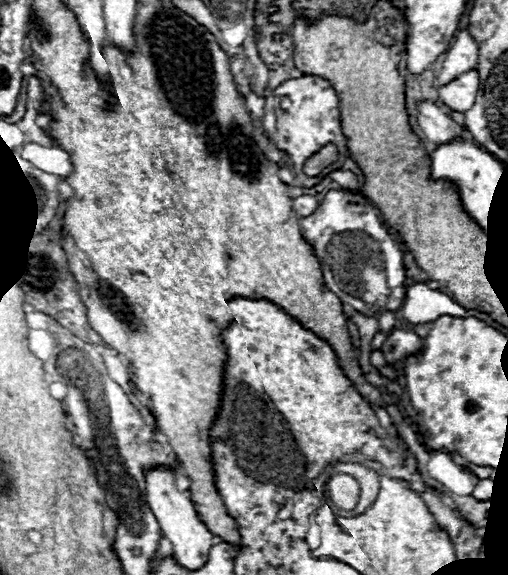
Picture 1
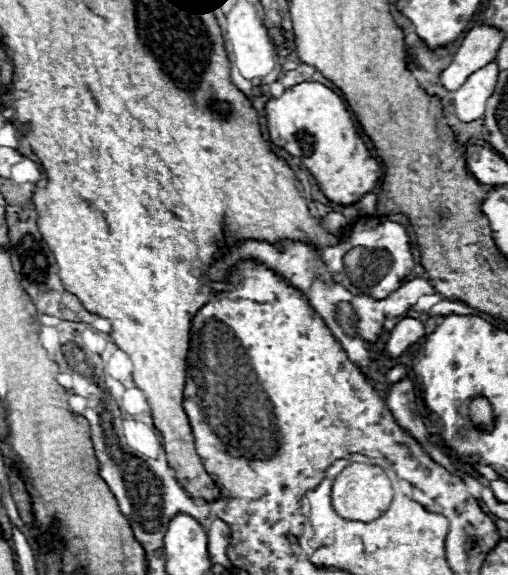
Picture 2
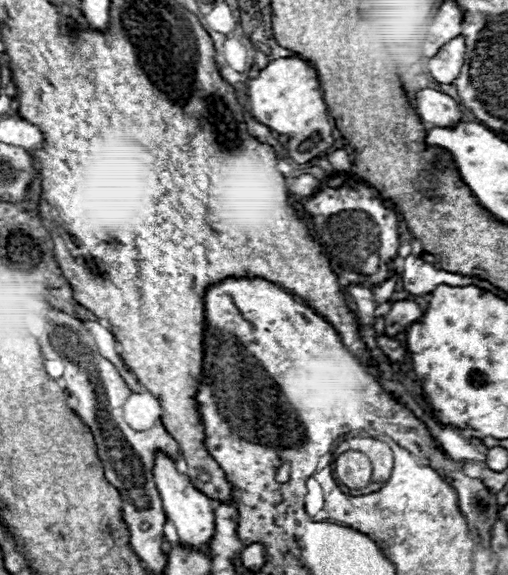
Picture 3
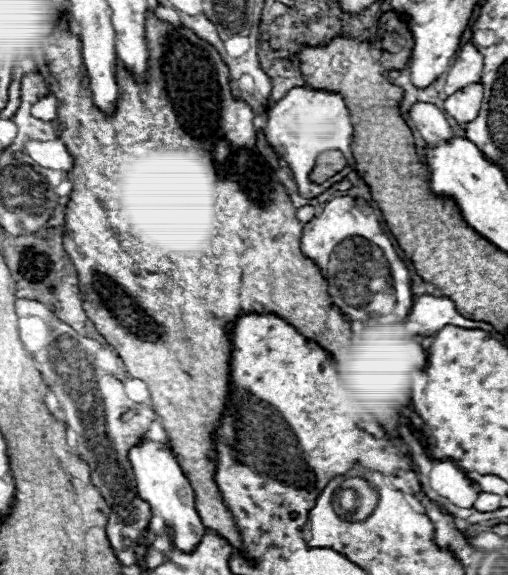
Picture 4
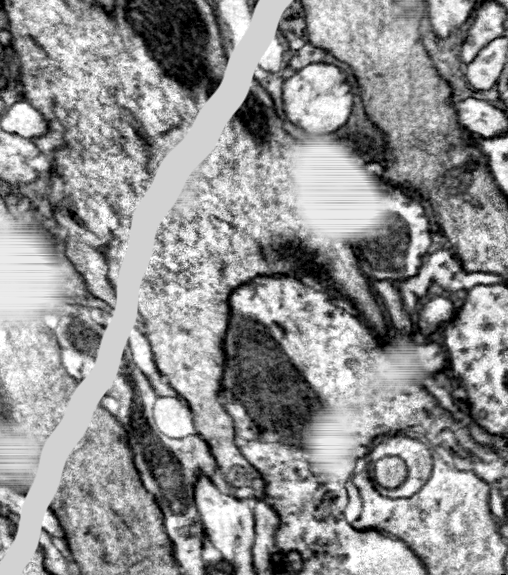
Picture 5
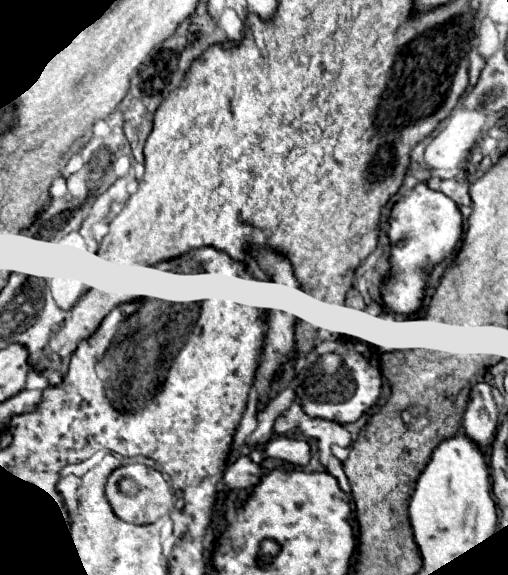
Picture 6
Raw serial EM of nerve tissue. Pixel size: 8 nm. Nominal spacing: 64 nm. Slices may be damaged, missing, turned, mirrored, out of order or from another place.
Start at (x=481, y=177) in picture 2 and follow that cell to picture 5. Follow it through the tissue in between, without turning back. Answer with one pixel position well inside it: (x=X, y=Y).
(x=477, y=116)

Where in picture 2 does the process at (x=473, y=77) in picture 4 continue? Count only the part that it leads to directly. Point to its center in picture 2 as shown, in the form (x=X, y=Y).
(x=480, y=46)

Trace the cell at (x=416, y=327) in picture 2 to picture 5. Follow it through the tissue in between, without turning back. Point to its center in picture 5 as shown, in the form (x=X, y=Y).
(x=500, y=331)

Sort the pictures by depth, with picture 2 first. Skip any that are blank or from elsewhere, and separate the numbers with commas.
2, 6, 5, 3, 1, 4

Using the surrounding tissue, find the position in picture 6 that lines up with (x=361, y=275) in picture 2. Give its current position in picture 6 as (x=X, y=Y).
(x=321, y=381)

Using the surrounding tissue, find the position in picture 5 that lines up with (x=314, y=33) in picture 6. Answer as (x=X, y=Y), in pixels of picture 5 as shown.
(x=66, y=82)

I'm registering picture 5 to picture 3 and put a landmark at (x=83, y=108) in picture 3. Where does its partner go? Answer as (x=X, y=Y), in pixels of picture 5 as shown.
(x=95, y=102)

